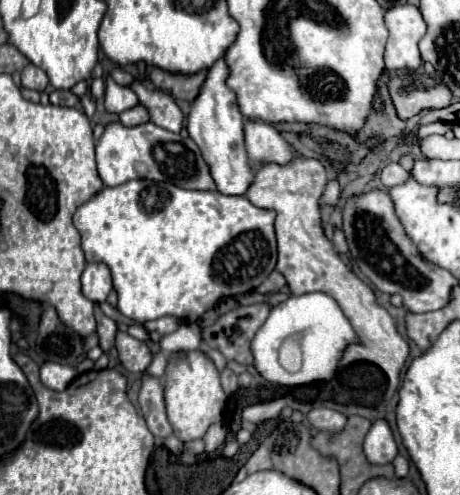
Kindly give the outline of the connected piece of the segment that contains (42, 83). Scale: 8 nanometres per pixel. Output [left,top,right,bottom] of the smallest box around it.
[22,65,48,91]

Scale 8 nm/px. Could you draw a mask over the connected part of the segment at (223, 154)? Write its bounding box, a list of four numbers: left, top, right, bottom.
[186,59,254,197]

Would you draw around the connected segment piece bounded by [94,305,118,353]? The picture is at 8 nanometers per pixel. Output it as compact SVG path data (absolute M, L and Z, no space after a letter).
M98 305L94 307L94 313L96 313L96 321L98 321L98 331L96 333L100 337L100 347L104 349L104 353L108 353L114 347L114 343L116 343L116 331L118 331L116 321L110 319L110 317L106 317L98 309Z

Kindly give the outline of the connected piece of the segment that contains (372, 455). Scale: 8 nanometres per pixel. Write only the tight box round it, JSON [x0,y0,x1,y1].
[364,421,398,465]

